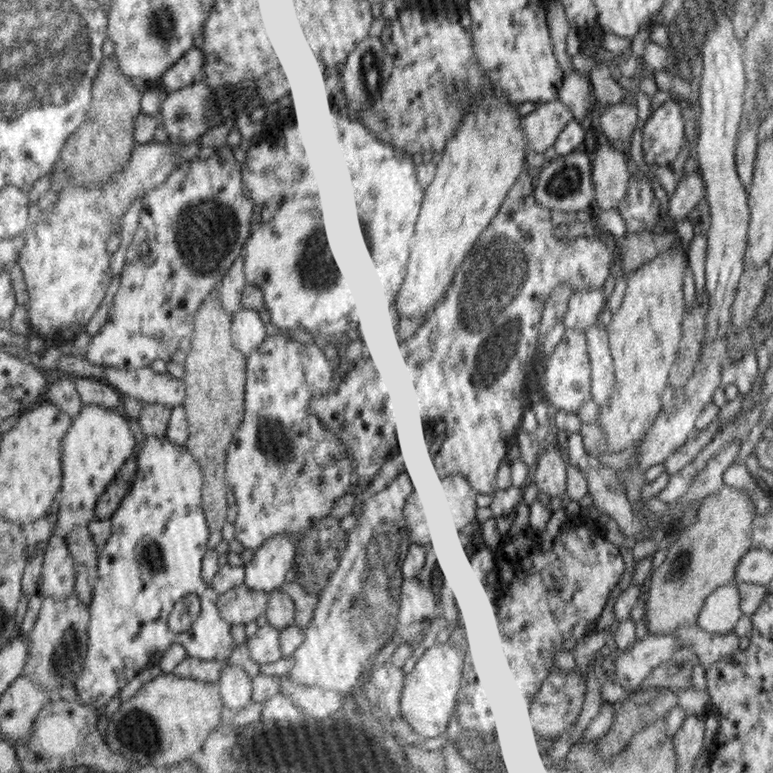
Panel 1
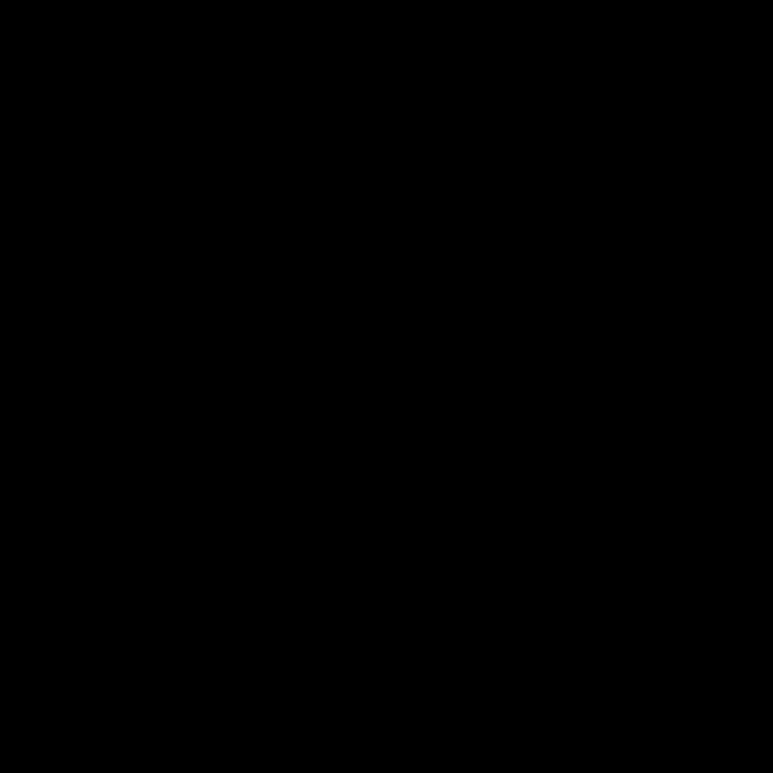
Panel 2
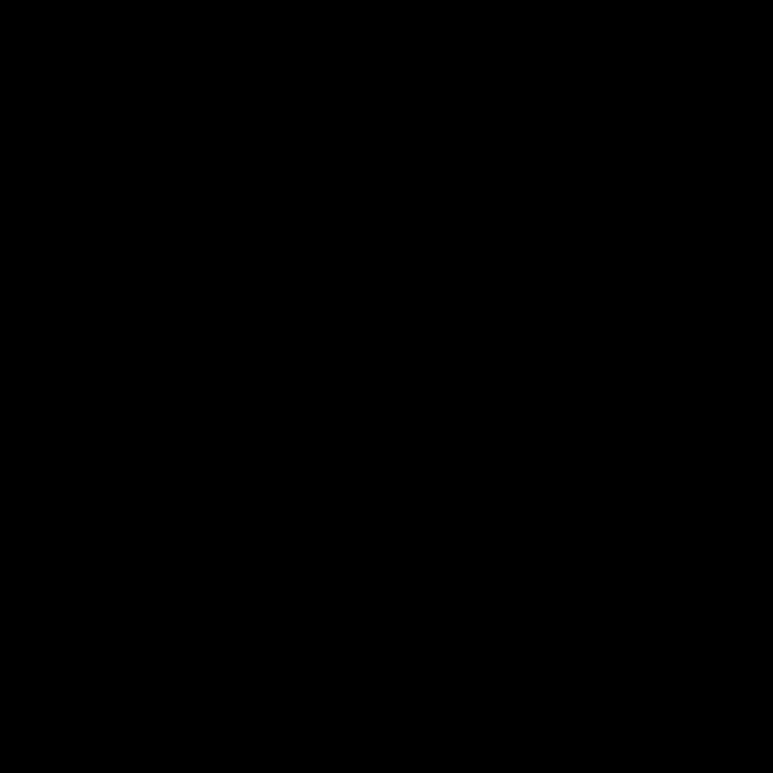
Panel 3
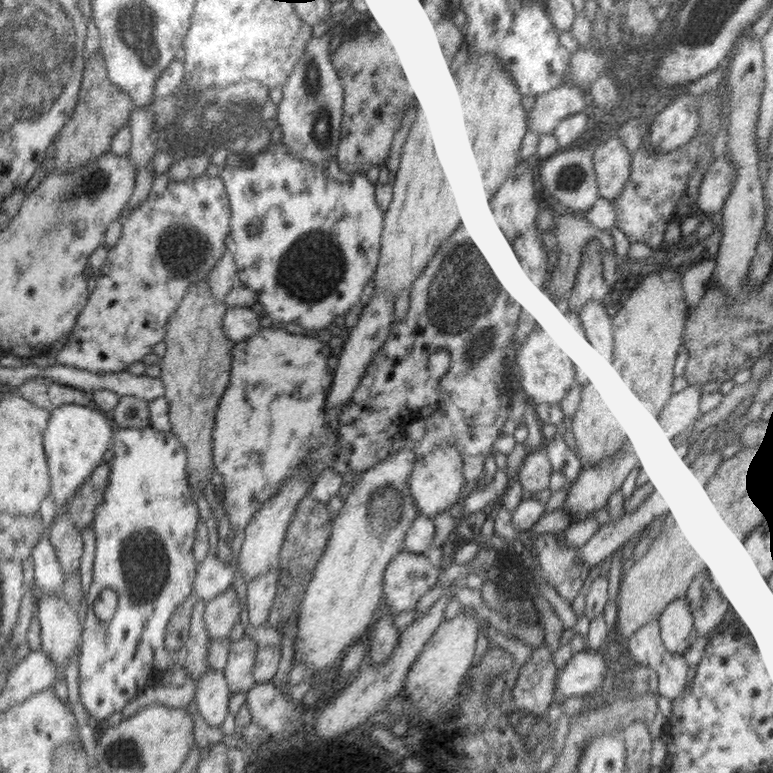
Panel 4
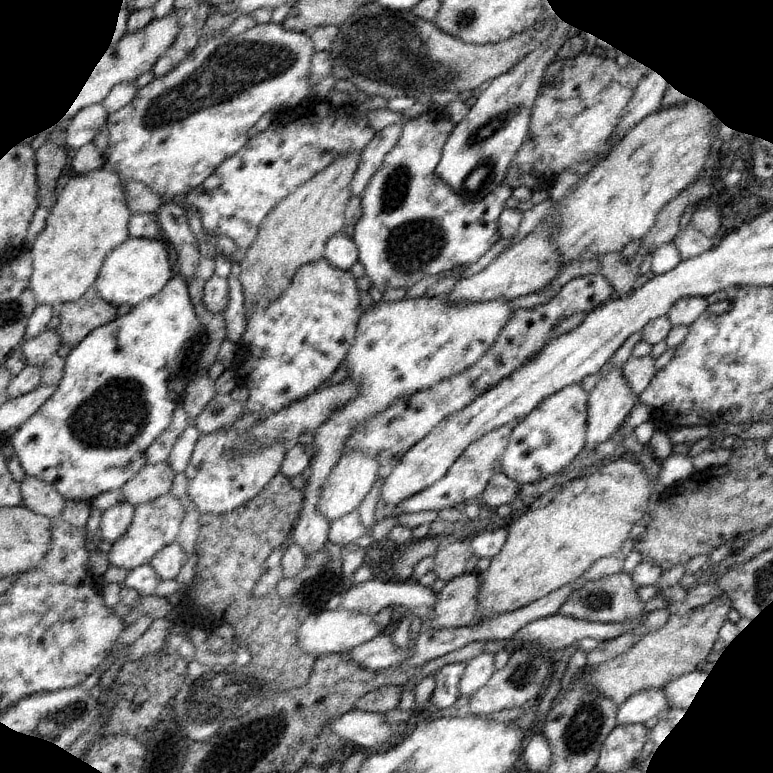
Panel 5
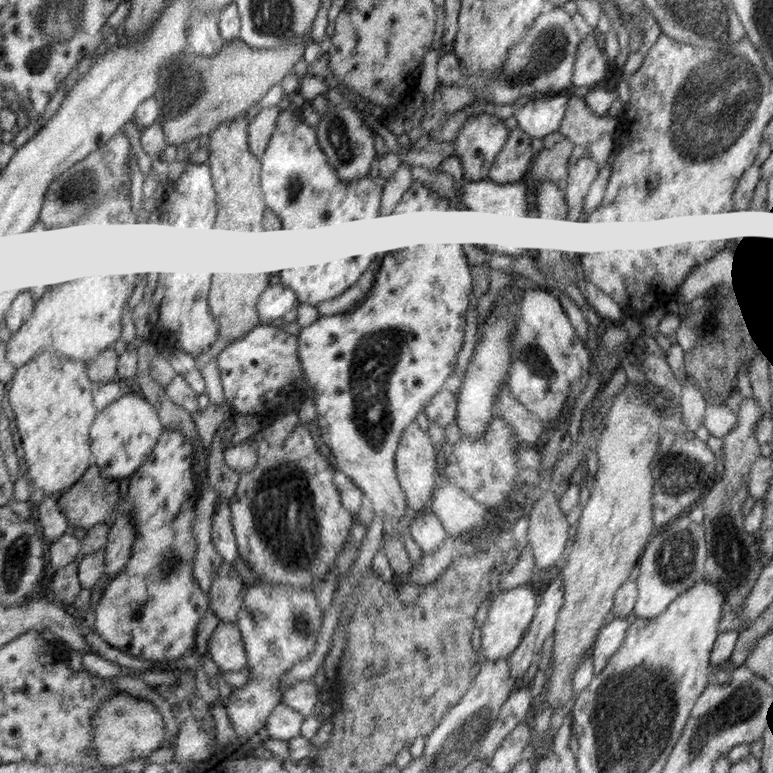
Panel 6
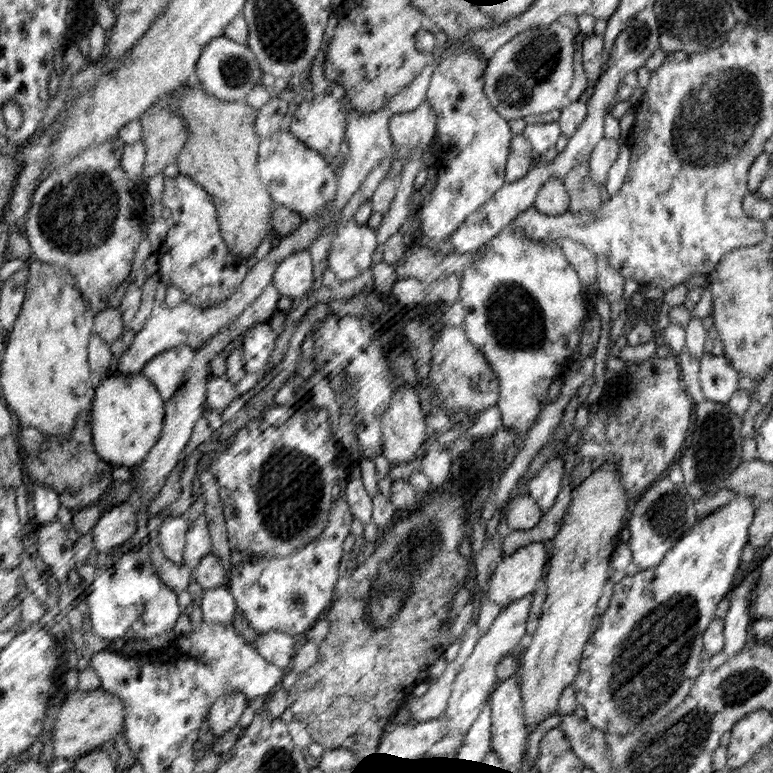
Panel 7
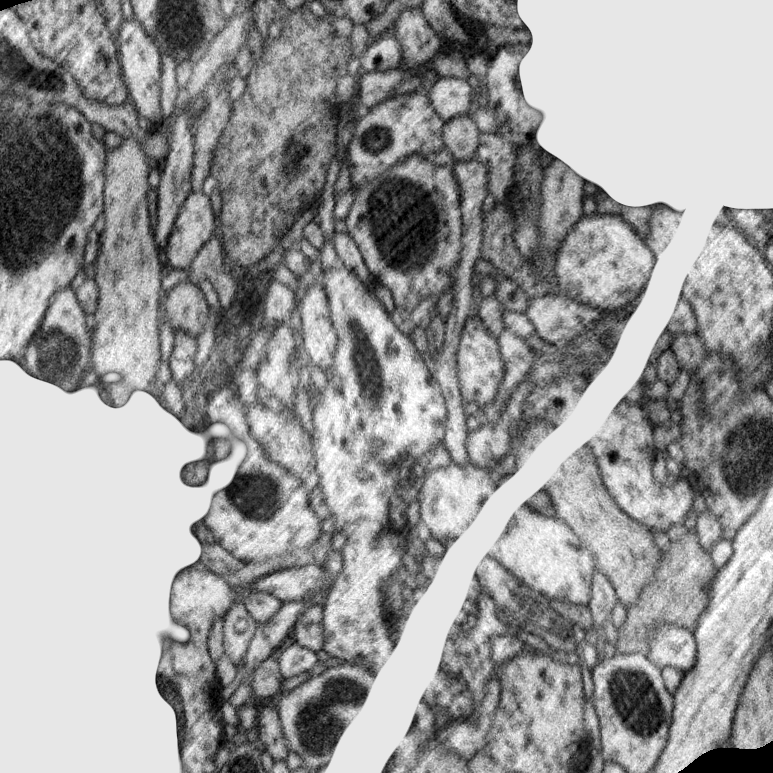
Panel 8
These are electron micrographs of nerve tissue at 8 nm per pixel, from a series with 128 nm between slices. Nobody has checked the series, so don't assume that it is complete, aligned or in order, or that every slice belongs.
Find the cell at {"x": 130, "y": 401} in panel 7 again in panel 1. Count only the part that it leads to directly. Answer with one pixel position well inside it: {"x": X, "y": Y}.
{"x": 100, "y": 442}

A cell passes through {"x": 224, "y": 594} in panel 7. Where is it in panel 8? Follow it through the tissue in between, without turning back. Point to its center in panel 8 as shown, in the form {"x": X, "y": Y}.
{"x": 451, "y": 97}

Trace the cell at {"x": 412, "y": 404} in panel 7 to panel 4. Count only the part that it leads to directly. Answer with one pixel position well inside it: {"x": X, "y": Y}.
{"x": 343, "y": 600}

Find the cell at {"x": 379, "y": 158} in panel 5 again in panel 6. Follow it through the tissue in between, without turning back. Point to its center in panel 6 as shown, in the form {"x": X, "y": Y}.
{"x": 262, "y": 125}

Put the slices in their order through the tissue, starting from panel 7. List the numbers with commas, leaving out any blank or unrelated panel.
7, 8, 6, 5, 4, 1

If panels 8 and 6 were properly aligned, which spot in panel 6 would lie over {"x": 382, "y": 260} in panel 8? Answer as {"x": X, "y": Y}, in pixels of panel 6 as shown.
{"x": 313, "y": 465}

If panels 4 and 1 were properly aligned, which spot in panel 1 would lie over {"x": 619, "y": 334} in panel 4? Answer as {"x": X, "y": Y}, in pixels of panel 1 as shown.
{"x": 619, "y": 333}

